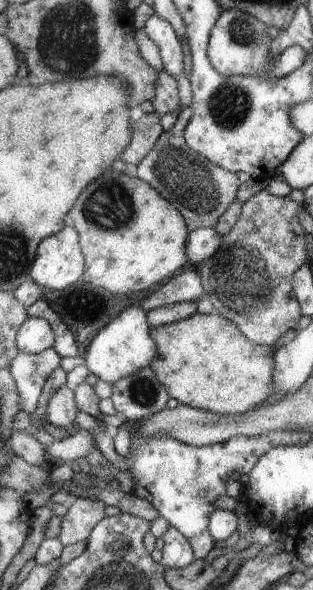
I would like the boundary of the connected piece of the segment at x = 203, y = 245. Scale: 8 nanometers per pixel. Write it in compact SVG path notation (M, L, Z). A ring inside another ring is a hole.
M201 227L190 231L186 252L188 263L191 268L195 268L213 258L223 244L223 236L216 232L215 228Z

